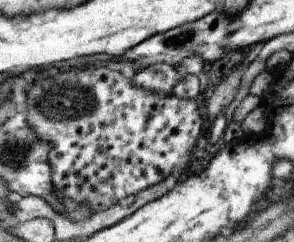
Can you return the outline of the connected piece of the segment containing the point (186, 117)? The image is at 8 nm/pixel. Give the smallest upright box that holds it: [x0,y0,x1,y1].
[19,63,208,214]

